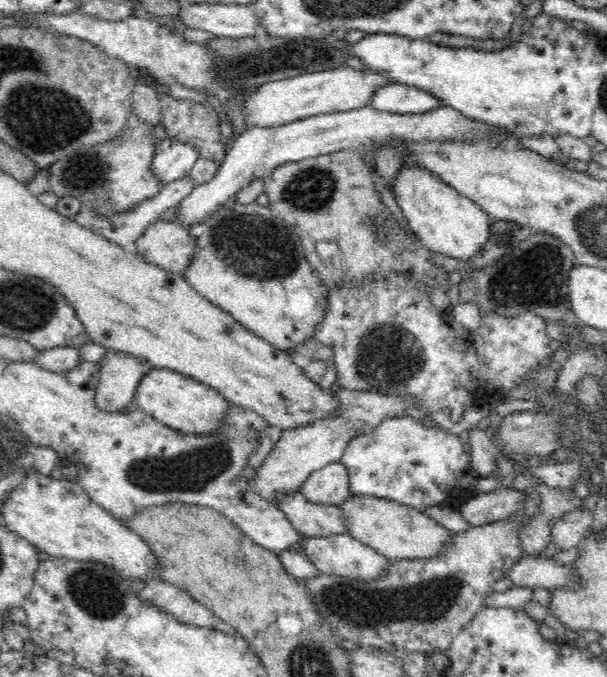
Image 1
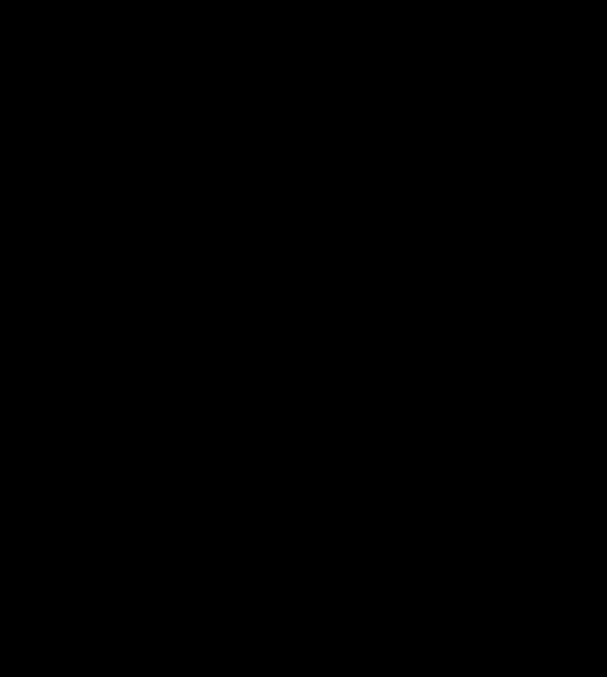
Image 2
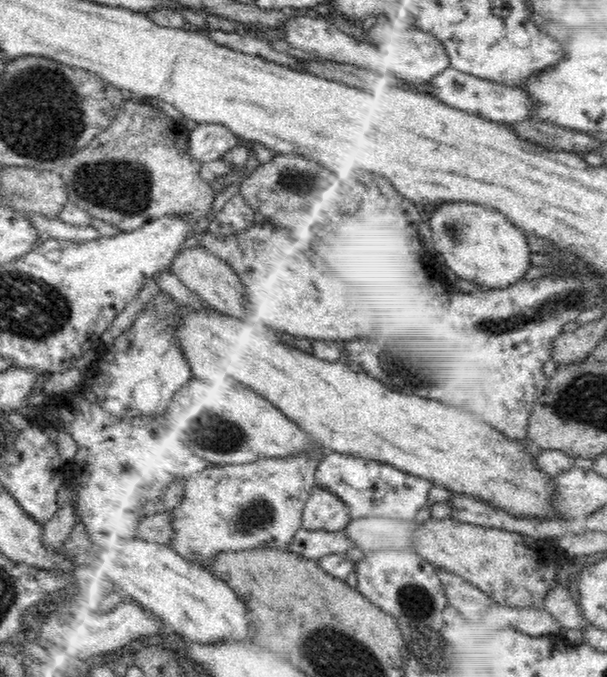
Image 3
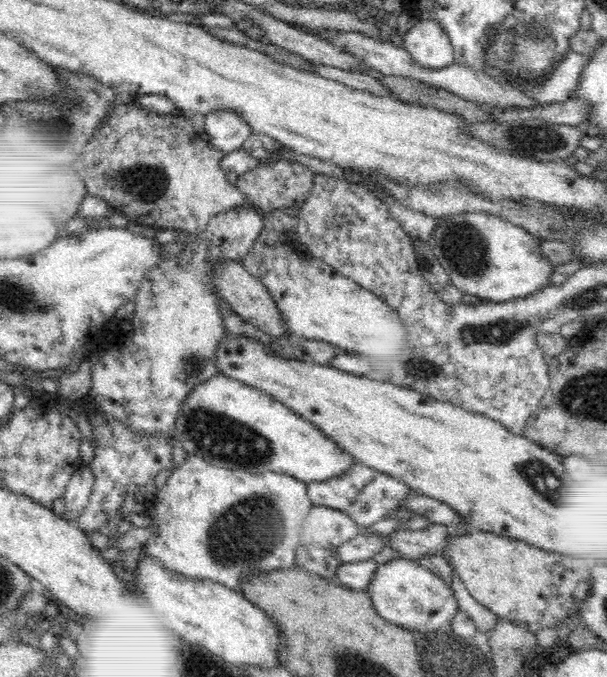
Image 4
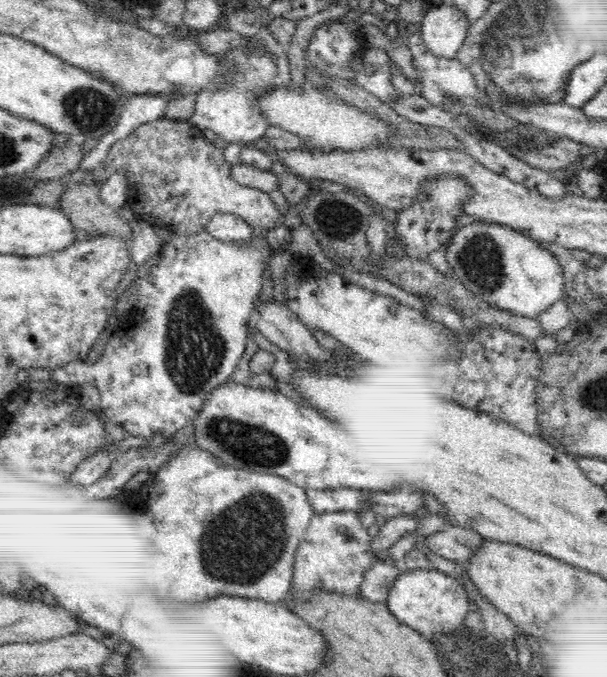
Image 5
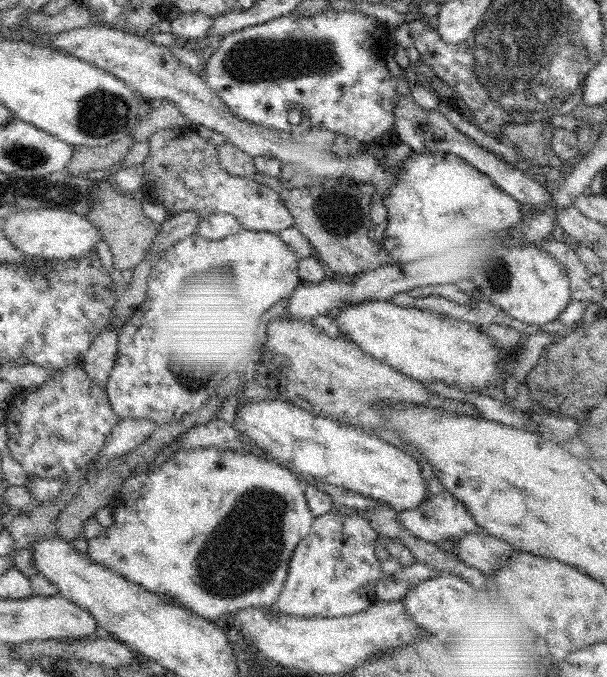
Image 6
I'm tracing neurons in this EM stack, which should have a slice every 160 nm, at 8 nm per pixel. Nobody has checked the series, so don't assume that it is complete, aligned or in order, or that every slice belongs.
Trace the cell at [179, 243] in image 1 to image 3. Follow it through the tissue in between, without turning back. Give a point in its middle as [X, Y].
[207, 274]

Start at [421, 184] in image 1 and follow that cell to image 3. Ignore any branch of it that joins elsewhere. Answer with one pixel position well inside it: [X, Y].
[478, 245]

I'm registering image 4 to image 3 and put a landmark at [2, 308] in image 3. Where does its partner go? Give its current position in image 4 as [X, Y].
[4, 304]

